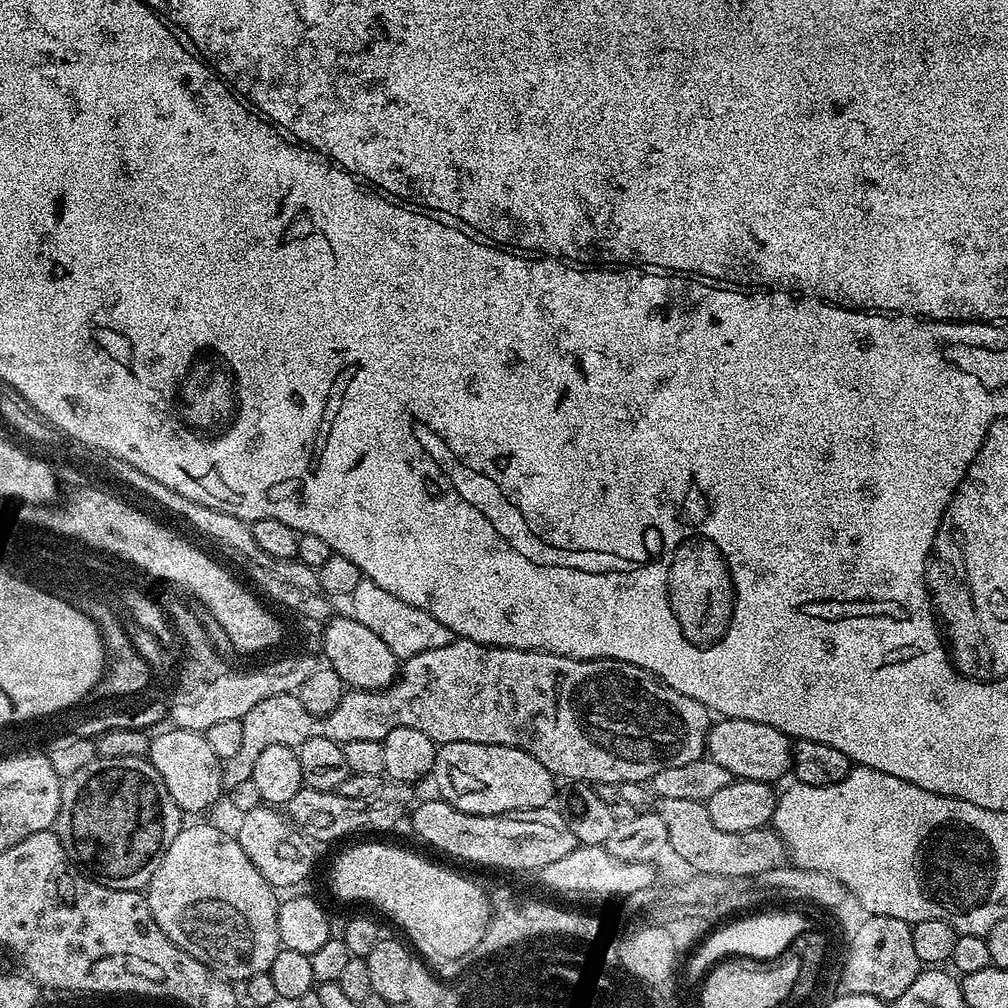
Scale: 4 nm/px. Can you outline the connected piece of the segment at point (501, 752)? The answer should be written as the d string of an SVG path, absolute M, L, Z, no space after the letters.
M450 742L436 749L436 788L439 799L466 814L497 816L523 808L547 808L558 791L550 770L526 750L501 744Z

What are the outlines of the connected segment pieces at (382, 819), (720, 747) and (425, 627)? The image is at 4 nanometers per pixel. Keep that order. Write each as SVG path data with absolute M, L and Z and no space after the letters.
M388 782L383 785L375 800L359 800L342 798L339 790L323 792L305 786L298 790L298 794L294 794L294 798L290 798L286 815L313 842L340 840L343 836L354 835L355 832L388 832L403 816L405 819L413 803L412 790L407 784Z
M720 718L708 729L707 759L718 762L722 770L730 770L738 780L757 780L772 784L789 775L792 766L793 741L782 730L762 722L742 718Z
M362 579L349 597L348 603L352 606L350 612L353 619L369 627L400 660L424 653L426 650L446 646L454 638L449 628L438 622L433 615L418 610L413 604L402 602L400 598L387 593L372 580Z

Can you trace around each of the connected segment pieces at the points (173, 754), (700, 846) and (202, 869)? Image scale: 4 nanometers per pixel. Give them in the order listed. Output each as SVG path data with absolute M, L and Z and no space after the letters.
M168 726L165 732L152 736L146 758L154 766L154 770L158 770L162 782L166 782L166 790L170 790L170 798L174 798L181 813L204 812L219 798L220 792L225 791L222 762L218 754L214 754L210 742L206 742L203 732Z
M666 798L660 800L658 806L658 813L666 824L671 855L690 862L694 872L757 878L763 871L789 863L788 847L771 827L765 826L745 832L718 830L718 826L710 822L707 807L698 802L686 802L686 798Z
M192 824L189 828L188 825L181 827L178 838L174 838L174 842L170 842L170 850L166 850L166 858L162 858L162 866L158 866L158 870L154 870L146 889L146 895L150 914L154 918L154 922L158 922L162 934L166 934L166 938L170 938L170 942L174 942L174 946L186 950L186 954L198 958L198 962L202 962L209 970L217 972L219 976L223 976L229 982L243 982L254 974L267 972L274 962L274 958L280 953L282 945L278 934L277 893L272 885L266 882L266 878L262 878L262 874L256 869L254 862L250 862L250 858L246 858L246 854L237 842L235 835L228 833L227 836L222 829L215 828L212 824Z

